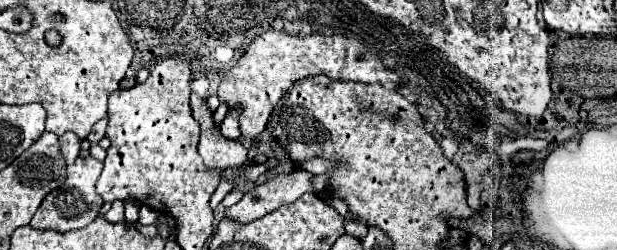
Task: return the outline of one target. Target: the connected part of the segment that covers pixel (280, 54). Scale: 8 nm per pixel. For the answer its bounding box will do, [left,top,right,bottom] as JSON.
[218,31,402,141]

